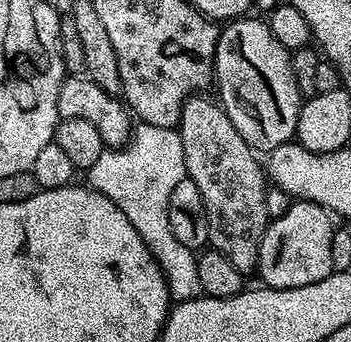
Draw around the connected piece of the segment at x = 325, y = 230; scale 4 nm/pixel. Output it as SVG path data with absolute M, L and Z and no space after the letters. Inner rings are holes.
M293 200L284 215L271 218L260 240L258 274L270 289L306 287L333 276L331 267L331 237L334 217L324 206L313 201Z

